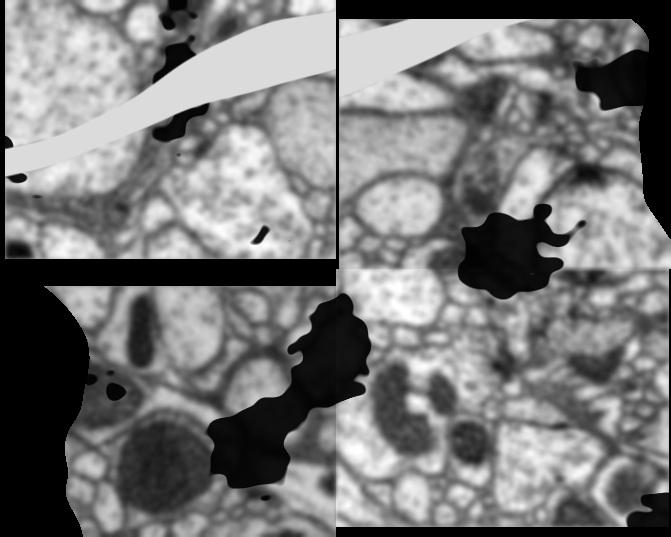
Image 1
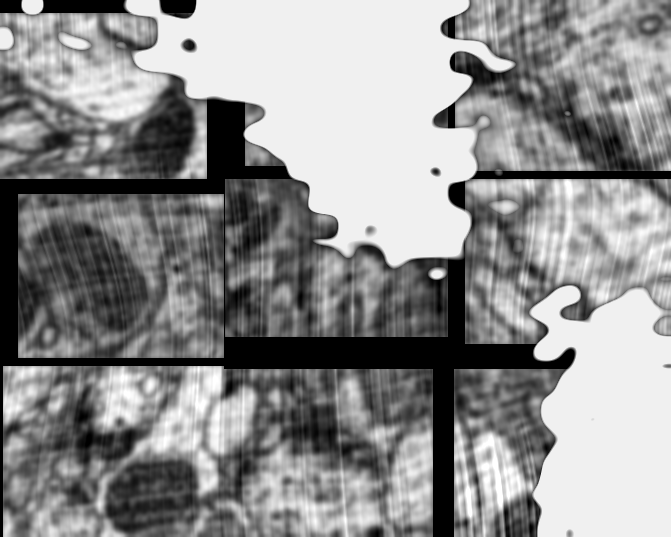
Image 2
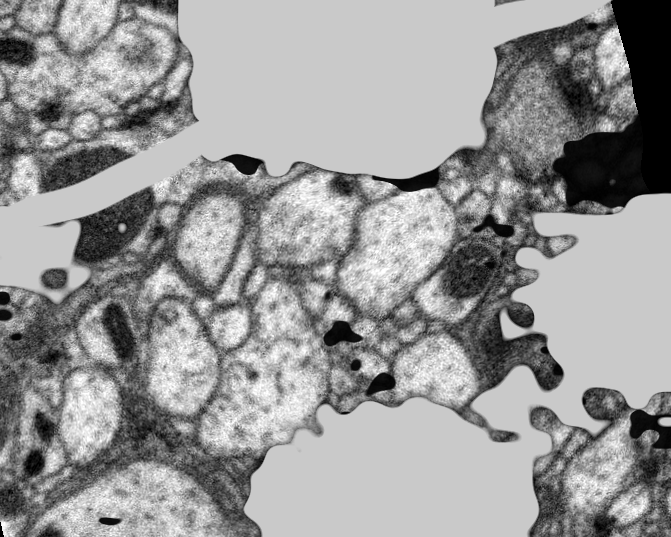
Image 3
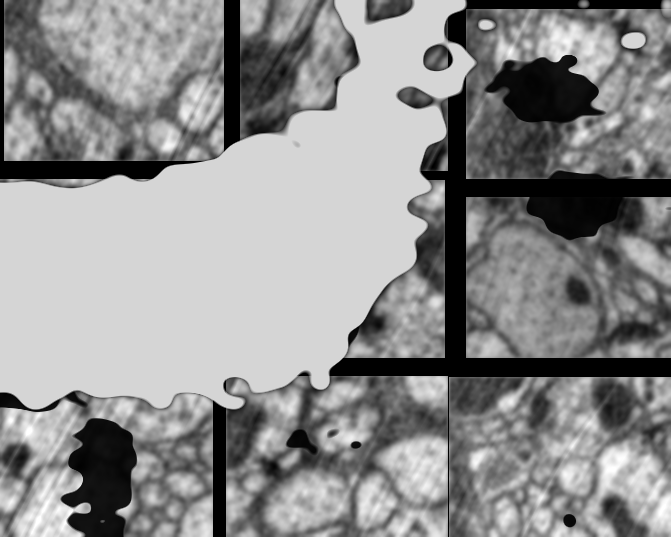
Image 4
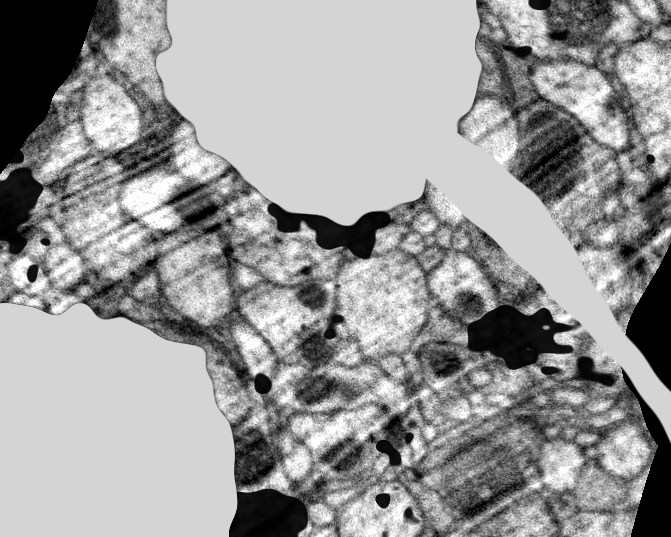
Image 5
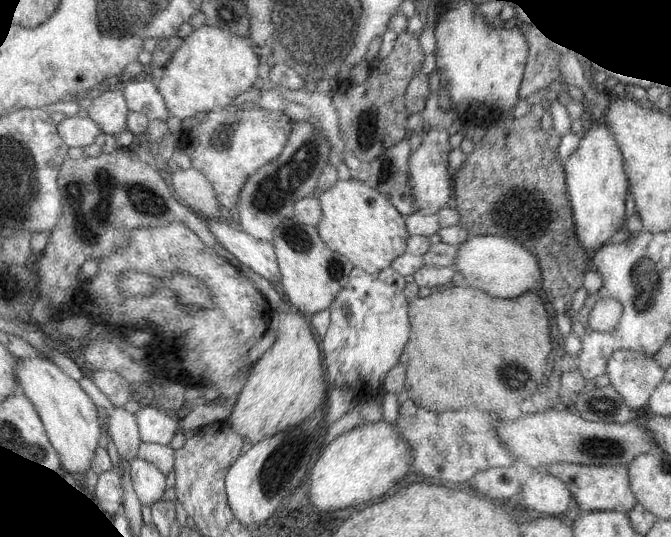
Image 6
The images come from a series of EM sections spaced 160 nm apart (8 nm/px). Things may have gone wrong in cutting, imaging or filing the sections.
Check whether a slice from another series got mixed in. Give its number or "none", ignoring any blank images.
2

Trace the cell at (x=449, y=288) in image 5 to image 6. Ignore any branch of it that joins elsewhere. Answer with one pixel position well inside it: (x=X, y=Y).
(x=431, y=180)

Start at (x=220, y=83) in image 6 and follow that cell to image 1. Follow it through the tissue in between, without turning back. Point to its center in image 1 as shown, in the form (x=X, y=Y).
(x=531, y=457)

